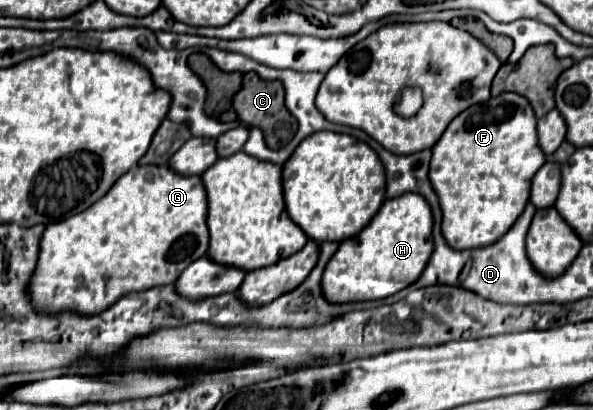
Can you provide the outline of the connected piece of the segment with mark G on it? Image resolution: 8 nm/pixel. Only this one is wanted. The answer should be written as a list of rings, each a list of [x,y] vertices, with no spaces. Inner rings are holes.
[[[136,165],[124,173],[112,189],[84,213],[76,213],[64,221],[44,229],[40,239],[40,255],[28,283],[28,297],[36,313],[58,315],[64,311],[78,315],[96,315],[114,305],[132,291],[144,291],[158,285],[170,285],[180,273],[204,257],[208,251],[206,197],[200,177],[182,177],[168,167]]]

